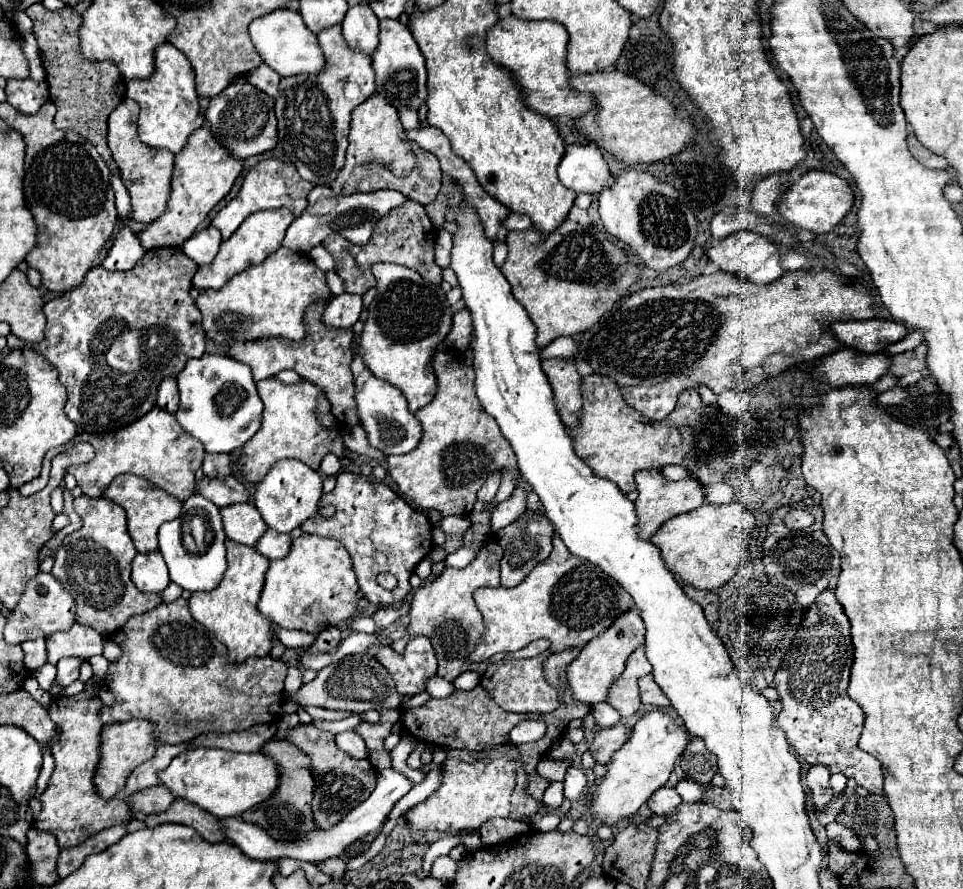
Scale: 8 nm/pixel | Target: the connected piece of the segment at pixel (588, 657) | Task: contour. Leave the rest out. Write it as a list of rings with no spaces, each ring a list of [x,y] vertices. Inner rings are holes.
[[[625,613],[625,617],[619,617],[605,633],[601,633],[601,637],[597,639],[593,637],[593,641],[589,641],[583,647],[579,657],[567,669],[567,681],[573,689],[573,697],[589,705],[607,701],[611,685],[615,685],[615,681],[621,677],[627,657],[639,647],[637,643],[641,643],[643,637],[645,637],[645,631],[631,631],[631,613]]]

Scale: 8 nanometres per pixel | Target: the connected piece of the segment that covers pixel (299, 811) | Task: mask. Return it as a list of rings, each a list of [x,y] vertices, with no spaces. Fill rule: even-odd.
[[[279,739],[267,741],[261,751],[279,763],[279,769],[283,775],[281,785],[277,787],[273,797],[269,797],[261,805],[253,807],[251,811],[243,813],[243,819],[249,823],[259,823],[259,827],[269,831],[273,837],[281,835],[279,841],[297,841],[297,839],[317,831],[319,827],[315,825],[315,821],[311,817],[313,815],[311,801],[313,801],[313,791],[315,791],[315,777],[311,773],[311,759],[307,757],[307,753],[303,753],[299,747],[291,745],[289,741],[279,741]]]

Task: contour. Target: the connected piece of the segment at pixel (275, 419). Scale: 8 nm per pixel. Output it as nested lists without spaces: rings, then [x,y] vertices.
[[[275,377],[263,379],[257,383],[257,391],[263,402],[261,427],[249,445],[241,451],[241,465],[245,479],[251,483],[259,483],[265,479],[269,469],[281,459],[299,459],[307,463],[311,469],[319,469],[325,455],[333,453],[339,459],[345,457],[343,431],[341,429],[325,429],[317,419],[319,399],[325,395],[321,387],[299,381],[299,383],[281,383]]]

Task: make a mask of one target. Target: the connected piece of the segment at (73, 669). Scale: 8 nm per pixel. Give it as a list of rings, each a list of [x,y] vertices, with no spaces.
[[[65,657],[57,663],[57,683],[61,687],[67,687],[69,683],[77,681],[79,677],[79,667],[85,663],[85,659],[79,657]]]

